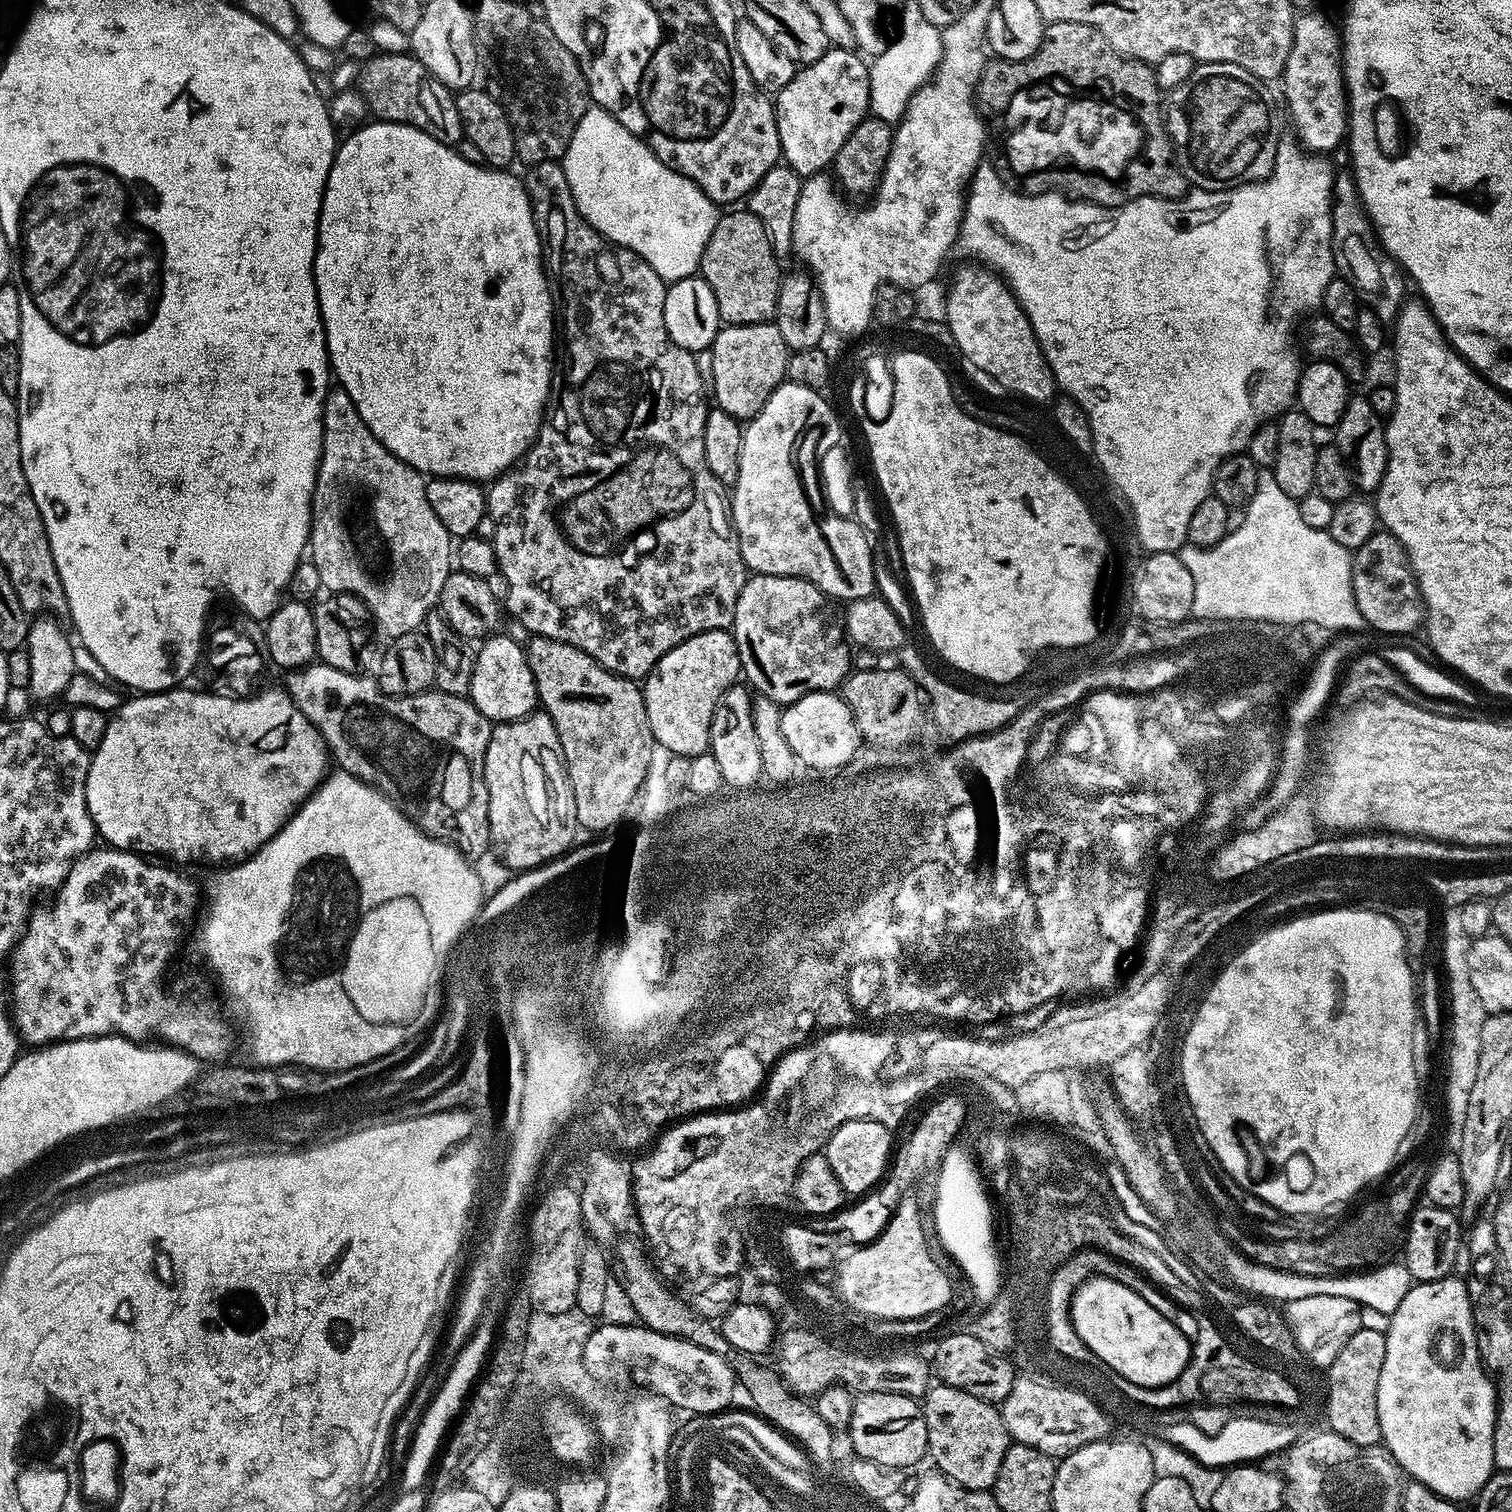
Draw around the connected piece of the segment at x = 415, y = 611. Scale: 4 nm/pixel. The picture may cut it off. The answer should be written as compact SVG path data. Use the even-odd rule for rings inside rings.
M329 387L324 403L322 454L316 475L316 489L312 495L312 534L310 537L312 564L316 567L317 578L329 588L327 591L332 594L357 596L368 608L369 617L374 621L375 627L377 624L388 635L388 638L415 632L425 623L428 613L439 605L442 586L446 582L449 572L454 568L453 540L454 538L446 530L446 526L442 526L442 522L438 522L438 514L434 514L434 510L430 506L430 498L426 498L425 477L416 468L411 468L409 464L402 462L394 454L390 454L390 450L386 450L386 446L382 446L382 442L378 442L378 438L374 438L374 434L366 426L366 422L362 422L350 394L346 394L344 388Z

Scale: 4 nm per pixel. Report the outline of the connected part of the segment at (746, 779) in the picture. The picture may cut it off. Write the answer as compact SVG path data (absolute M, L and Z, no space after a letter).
M743 683L733 684L722 694L712 715L708 747L714 762L718 762L718 770L722 770L722 778L729 789L755 789L761 783L764 771L762 753L758 751L758 738L754 735L752 696Z

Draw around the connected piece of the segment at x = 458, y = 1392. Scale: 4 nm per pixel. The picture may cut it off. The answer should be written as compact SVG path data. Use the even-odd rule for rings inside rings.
M475 1352L466 1358L462 1358L462 1360L453 1361L453 1369L443 1380L438 1392L435 1394L418 1424L404 1466L400 1468L400 1485L417 1487L427 1481L428 1470L430 1466L431 1468L433 1467L435 1458L443 1445L451 1424L463 1411L473 1386L485 1369L487 1359L488 1356L486 1354Z

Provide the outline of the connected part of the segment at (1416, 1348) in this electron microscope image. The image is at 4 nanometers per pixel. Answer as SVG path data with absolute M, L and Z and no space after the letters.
M1453 1274L1435 1280L1434 1282L1413 1283L1408 1289L1406 1298L1394 1310L1386 1327L1386 1362L1382 1362L1382 1374L1378 1374L1378 1426L1383 1447L1398 1462L1400 1471L1405 1477L1411 1478L1415 1483L1424 1484L1430 1490L1434 1490L1442 1498L1453 1502L1460 1500L1475 1501L1486 1482L1494 1474L1494 1418L1496 1417L1496 1382L1484 1369L1484 1363L1480 1361L1478 1354L1478 1342L1476 1341L1476 1317L1474 1315L1474 1296L1468 1293L1468 1288Z

